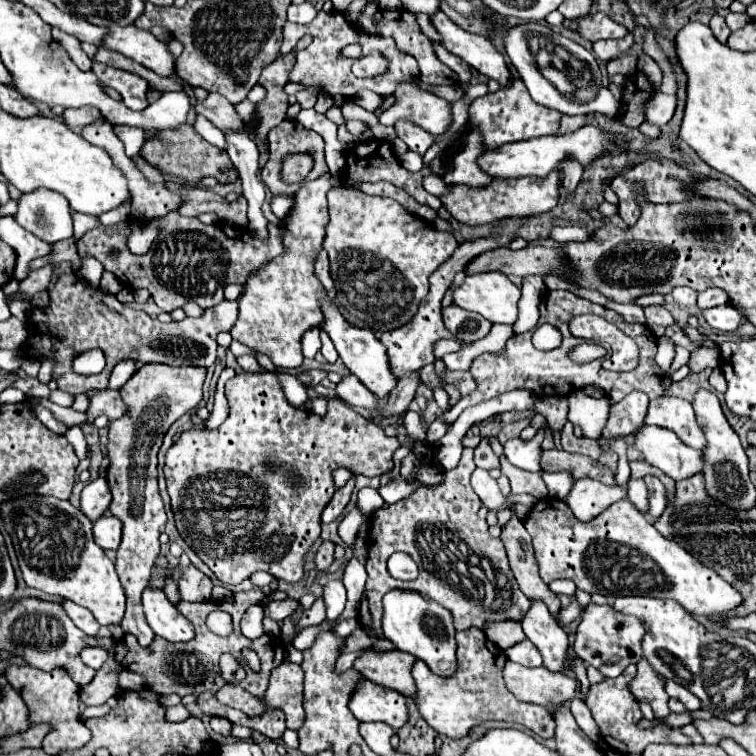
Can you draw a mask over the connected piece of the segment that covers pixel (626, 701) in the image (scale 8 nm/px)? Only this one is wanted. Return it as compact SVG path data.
M635 665L627 667L619 677L615 679L603 679L601 683L593 684L589 688L589 695L585 700L593 719L599 725L601 737L621 755L631 755L631 753L641 753L649 743L679 743L687 745L691 743L689 737L681 733L681 729L673 729L667 725L657 725L653 729L641 729L637 727L637 721L641 719L641 709L635 701L635 697L629 693L627 683L635 677Z

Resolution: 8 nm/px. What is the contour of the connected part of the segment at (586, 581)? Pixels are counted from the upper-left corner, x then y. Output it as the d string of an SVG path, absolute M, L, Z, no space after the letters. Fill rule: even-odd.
M545 497L533 505L525 519L525 529L533 539L535 557L545 583L573 579L577 589L583 589L589 595L645 595L673 599L691 615L705 617L727 613L741 603L741 595L727 581L699 563L675 541L659 535L659 531L631 507L629 499L613 503L607 511L583 523L571 515L565 501Z

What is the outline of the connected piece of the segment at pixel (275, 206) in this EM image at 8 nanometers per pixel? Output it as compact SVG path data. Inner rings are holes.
M273 197L273 201L271 201L271 211L273 211L279 219L283 219L283 217L289 213L291 205L293 205L293 199L291 199L291 197Z

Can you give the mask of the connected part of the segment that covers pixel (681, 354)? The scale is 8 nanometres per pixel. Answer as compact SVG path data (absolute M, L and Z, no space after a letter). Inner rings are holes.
M675 345L675 359L673 359L673 365L671 365L671 371L669 371L669 375L675 371L675 369L679 369L679 367L688 363L690 358L690 352L678 345Z

